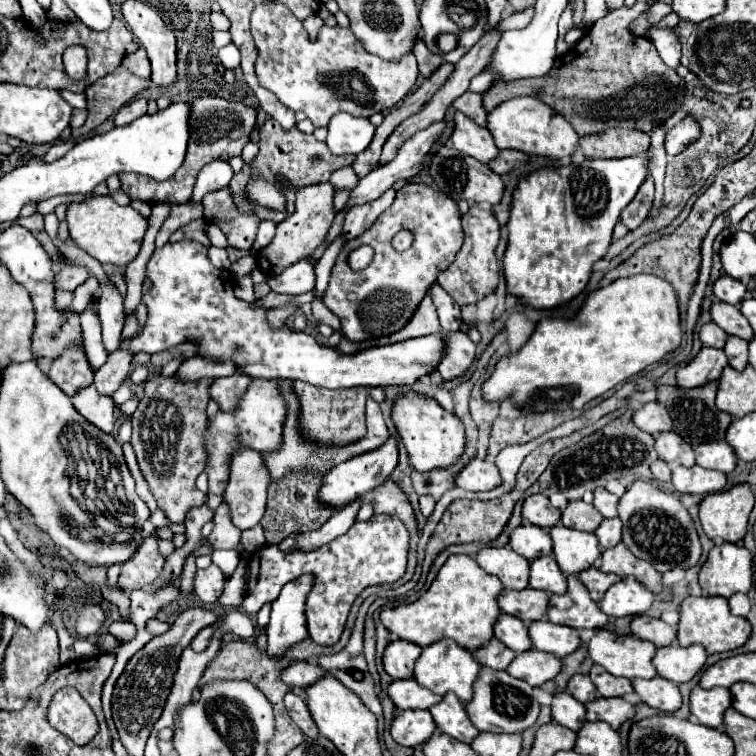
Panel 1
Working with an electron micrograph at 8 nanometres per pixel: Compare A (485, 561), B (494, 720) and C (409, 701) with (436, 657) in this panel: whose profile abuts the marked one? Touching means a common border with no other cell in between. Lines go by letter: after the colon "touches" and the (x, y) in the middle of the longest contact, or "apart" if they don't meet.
A: apart
B: touches (473, 685)
C: touches (425, 687)

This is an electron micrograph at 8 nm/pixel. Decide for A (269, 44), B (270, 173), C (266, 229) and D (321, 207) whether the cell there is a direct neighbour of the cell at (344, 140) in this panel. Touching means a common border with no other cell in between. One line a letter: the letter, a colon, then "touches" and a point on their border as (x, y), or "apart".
A: touches (345, 112)
B: touches (335, 153)
C: apart
D: apart

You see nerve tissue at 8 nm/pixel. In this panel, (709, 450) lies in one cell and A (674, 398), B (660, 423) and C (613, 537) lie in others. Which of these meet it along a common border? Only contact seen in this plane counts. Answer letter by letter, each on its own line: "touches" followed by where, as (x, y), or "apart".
A: touches (708, 442)
B: apart
C: apart

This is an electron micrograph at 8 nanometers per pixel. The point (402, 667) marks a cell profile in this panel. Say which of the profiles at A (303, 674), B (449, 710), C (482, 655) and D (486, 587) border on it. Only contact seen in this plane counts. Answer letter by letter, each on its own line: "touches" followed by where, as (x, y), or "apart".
A: apart
B: apart
C: apart
D: touches (412, 642)

